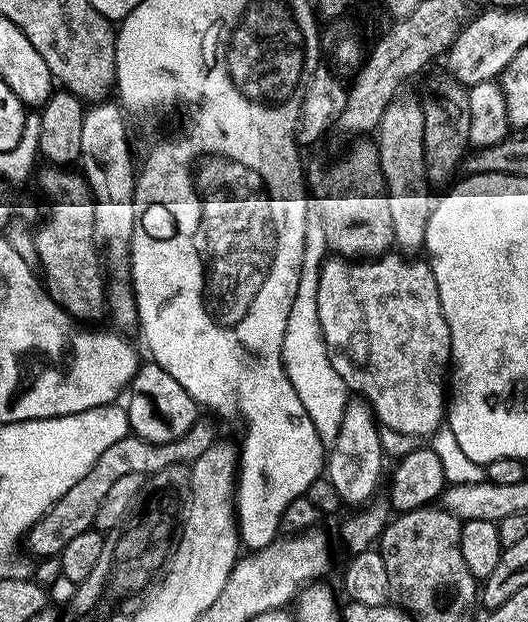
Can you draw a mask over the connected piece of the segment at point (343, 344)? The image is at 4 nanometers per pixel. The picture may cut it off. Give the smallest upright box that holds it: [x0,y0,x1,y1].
[316,251,451,437]

